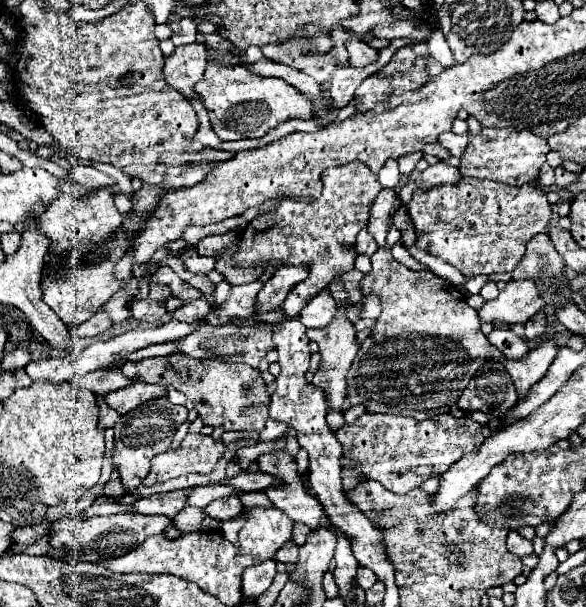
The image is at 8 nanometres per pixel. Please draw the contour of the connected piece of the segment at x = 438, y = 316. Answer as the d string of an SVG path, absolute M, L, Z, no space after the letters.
M382 189L370 207L368 231L378 243L378 251L372 255L372 273L364 277L364 295L378 295L382 299L382 315L378 317L372 335L364 341L364 349L358 351L346 381L348 399L352 405L362 403L368 413L390 413L414 419L436 417L440 413L450 413L450 407L458 401L468 381L478 373L486 361L502 361L504 355L490 345L486 335L480 331L478 313L466 303L466 297L452 283L436 277L432 271L412 271L398 263L388 251L384 251L384 239L388 233L390 219L396 211L396 191Z

